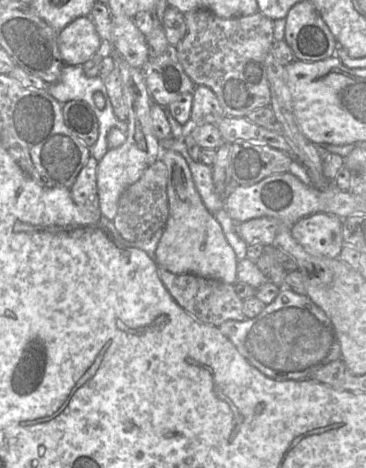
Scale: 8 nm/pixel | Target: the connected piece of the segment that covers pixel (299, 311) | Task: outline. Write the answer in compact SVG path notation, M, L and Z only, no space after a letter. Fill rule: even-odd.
M279 286L277 297L262 310L260 314L245 320L229 320L217 328L227 337L238 352L265 376L277 381L304 380L324 365L341 359L341 347L332 322L312 300L297 294L286 286Z

